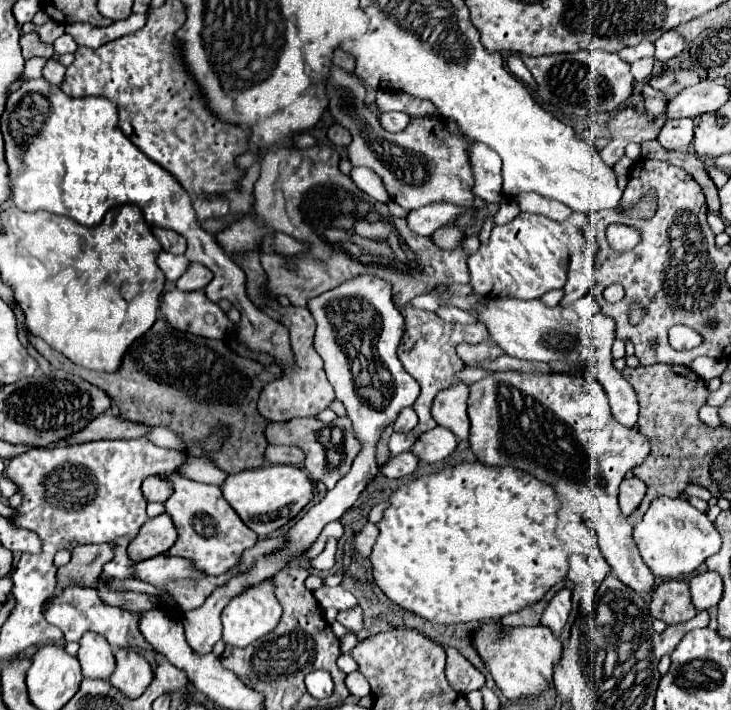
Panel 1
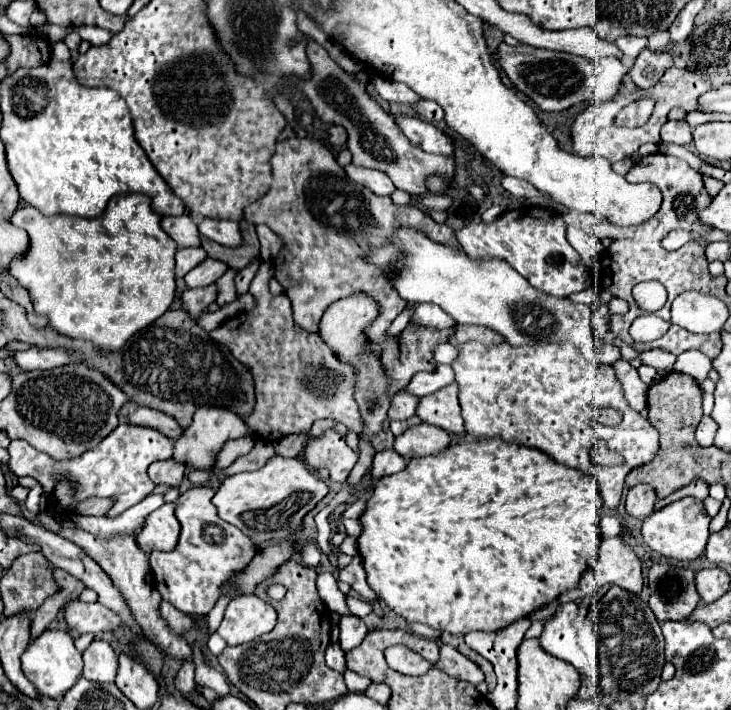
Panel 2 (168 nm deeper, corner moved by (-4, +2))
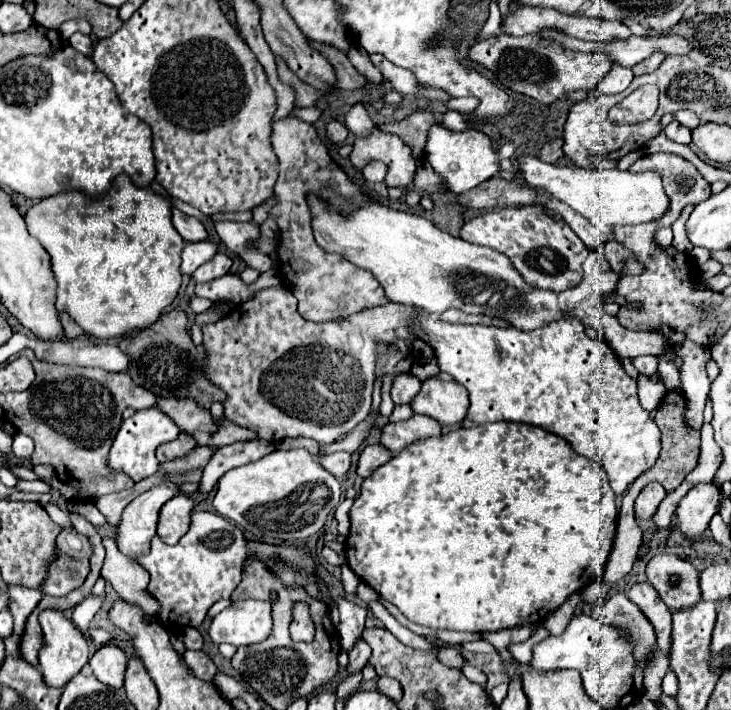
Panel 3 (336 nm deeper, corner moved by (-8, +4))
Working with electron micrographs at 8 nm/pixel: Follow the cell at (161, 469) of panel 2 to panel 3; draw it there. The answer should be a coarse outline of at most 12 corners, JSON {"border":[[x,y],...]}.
{"border":[[189,436],[177,440],[157,448],[161,464],[187,456],[197,444]]}

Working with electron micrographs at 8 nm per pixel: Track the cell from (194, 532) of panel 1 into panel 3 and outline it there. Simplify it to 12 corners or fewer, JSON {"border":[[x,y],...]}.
{"border":[[191,512],[139,564],[165,628],[199,626],[241,582],[247,538]]}

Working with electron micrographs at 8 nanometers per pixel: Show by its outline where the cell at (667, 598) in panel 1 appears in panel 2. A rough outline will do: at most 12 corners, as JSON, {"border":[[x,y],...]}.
{"border":[[649,568],[659,622],[687,620],[699,604],[691,568]]}

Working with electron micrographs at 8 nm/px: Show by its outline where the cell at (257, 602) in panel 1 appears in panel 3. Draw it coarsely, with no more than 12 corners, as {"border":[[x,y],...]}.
{"border":[[237,600],[209,628],[215,646],[249,646],[271,632],[271,604]]}

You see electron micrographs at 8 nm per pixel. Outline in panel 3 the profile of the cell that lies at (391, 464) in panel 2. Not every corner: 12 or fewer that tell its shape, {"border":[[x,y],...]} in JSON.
{"border":[[381,444],[365,446],[357,474],[367,478],[393,454]]}

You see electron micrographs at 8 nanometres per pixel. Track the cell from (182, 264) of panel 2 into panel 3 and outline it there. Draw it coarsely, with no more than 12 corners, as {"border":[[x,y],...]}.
{"border":[[211,240],[185,244],[181,272],[191,276],[211,260],[217,246]]}

